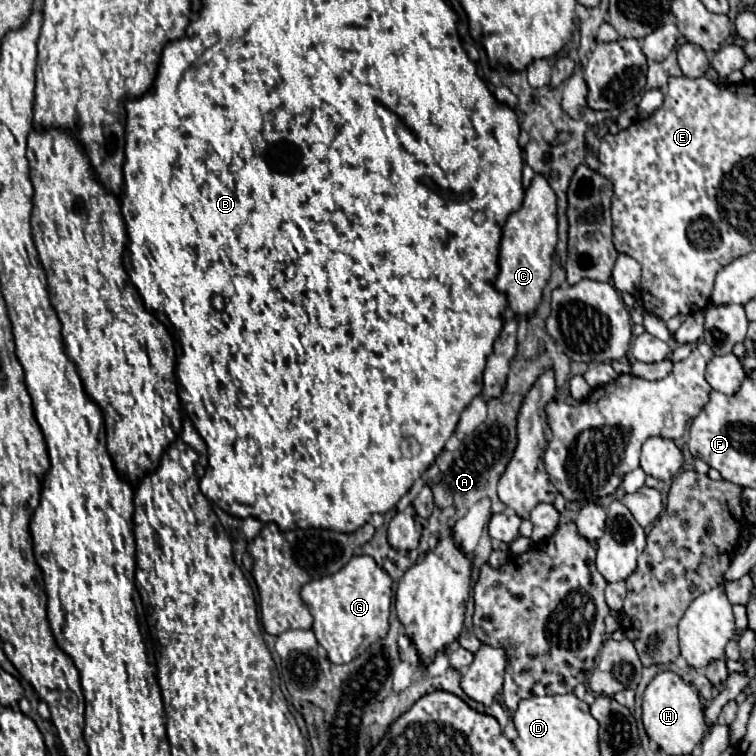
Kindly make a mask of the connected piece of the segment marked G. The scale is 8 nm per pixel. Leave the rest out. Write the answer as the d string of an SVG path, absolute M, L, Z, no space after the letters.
M354 556L334 576L318 578L302 588L302 600L314 616L314 634L326 650L332 664L348 664L360 656L370 644L388 632L388 616L392 602L392 578L370 556Z

